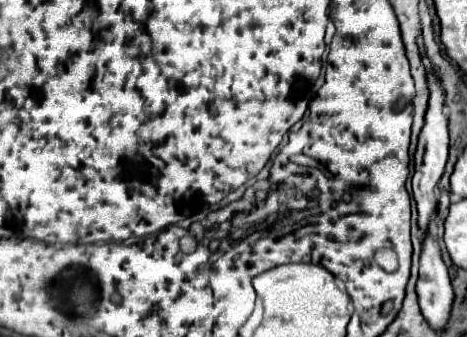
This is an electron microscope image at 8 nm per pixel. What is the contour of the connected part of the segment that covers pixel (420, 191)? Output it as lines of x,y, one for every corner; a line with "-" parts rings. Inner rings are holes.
429,80
429,90
431,90
431,96
429,96
429,110
425,114
425,128
421,130
419,134
419,146
417,146
417,154
415,154
415,176
413,176
413,196
415,196
415,202
417,202
417,210
419,210
419,220
417,220
417,226
419,226
419,232
421,236
425,232
429,232
429,224
431,224
431,218
435,216
437,212
437,204
439,204
439,198
437,198
437,184
443,176
443,170
445,170
445,162
447,162
447,148
449,148
449,136
447,136
447,118
443,114
443,88
439,86
437,80

